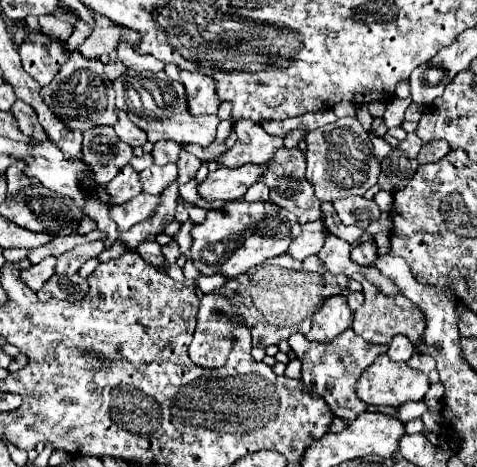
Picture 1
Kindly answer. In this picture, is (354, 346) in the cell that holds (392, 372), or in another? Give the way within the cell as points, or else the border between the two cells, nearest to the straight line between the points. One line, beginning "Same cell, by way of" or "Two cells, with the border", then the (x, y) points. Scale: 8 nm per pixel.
Two cells, with the border (368, 406), (357, 397), (355, 391), (357, 381), (363, 374), (363, 371), (370, 367), (377, 357), (386, 354)

